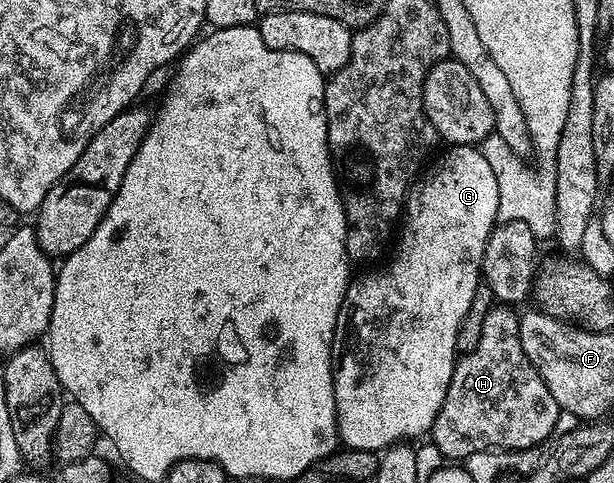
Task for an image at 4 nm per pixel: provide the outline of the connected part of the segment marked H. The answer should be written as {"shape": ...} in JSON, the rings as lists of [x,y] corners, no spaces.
{"shape":[[[493,305],[482,324],[482,341],[478,341],[478,349],[463,352],[456,360],[450,389],[446,389],[442,409],[438,409],[438,417],[430,428],[430,442],[441,450],[445,460],[465,461],[474,453],[493,449],[508,452],[536,449],[543,439],[553,438],[560,406],[554,397],[550,397],[550,389],[546,389],[535,365],[526,357],[518,337],[520,320],[517,312],[512,311],[515,310],[508,305]]]}

